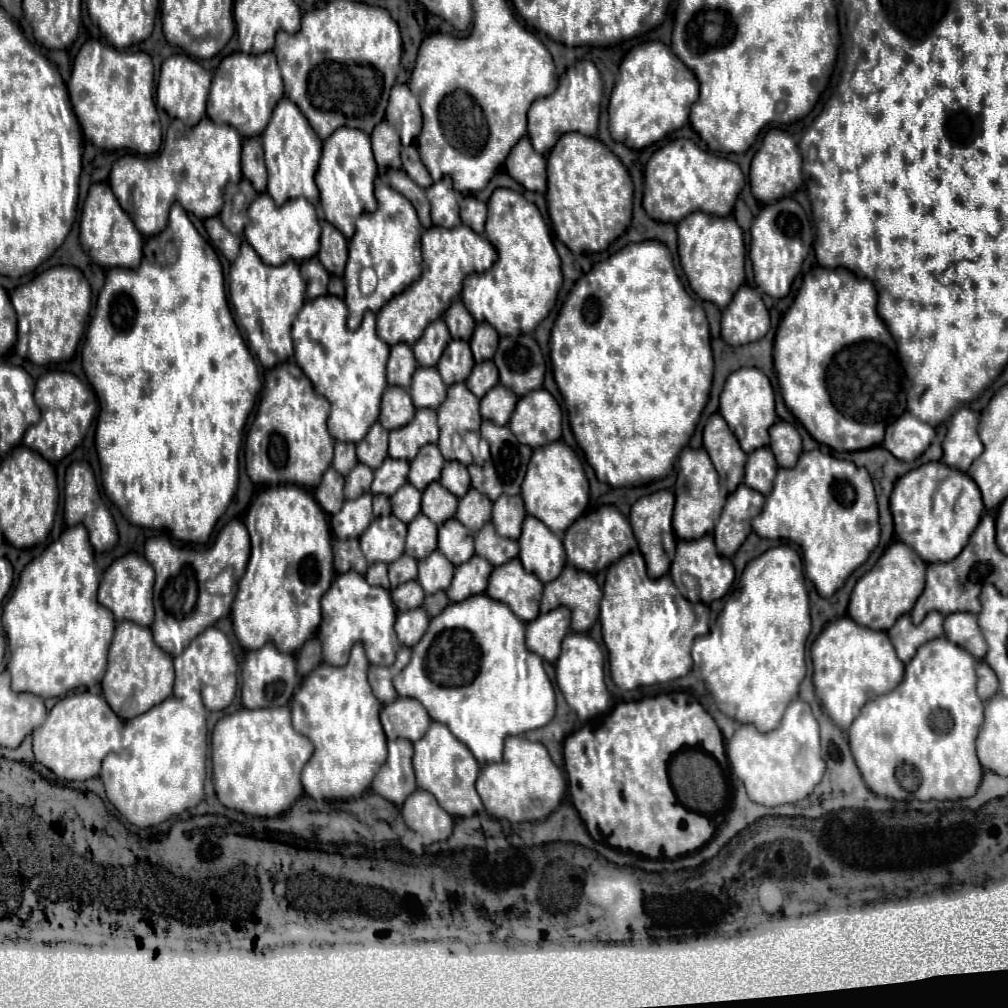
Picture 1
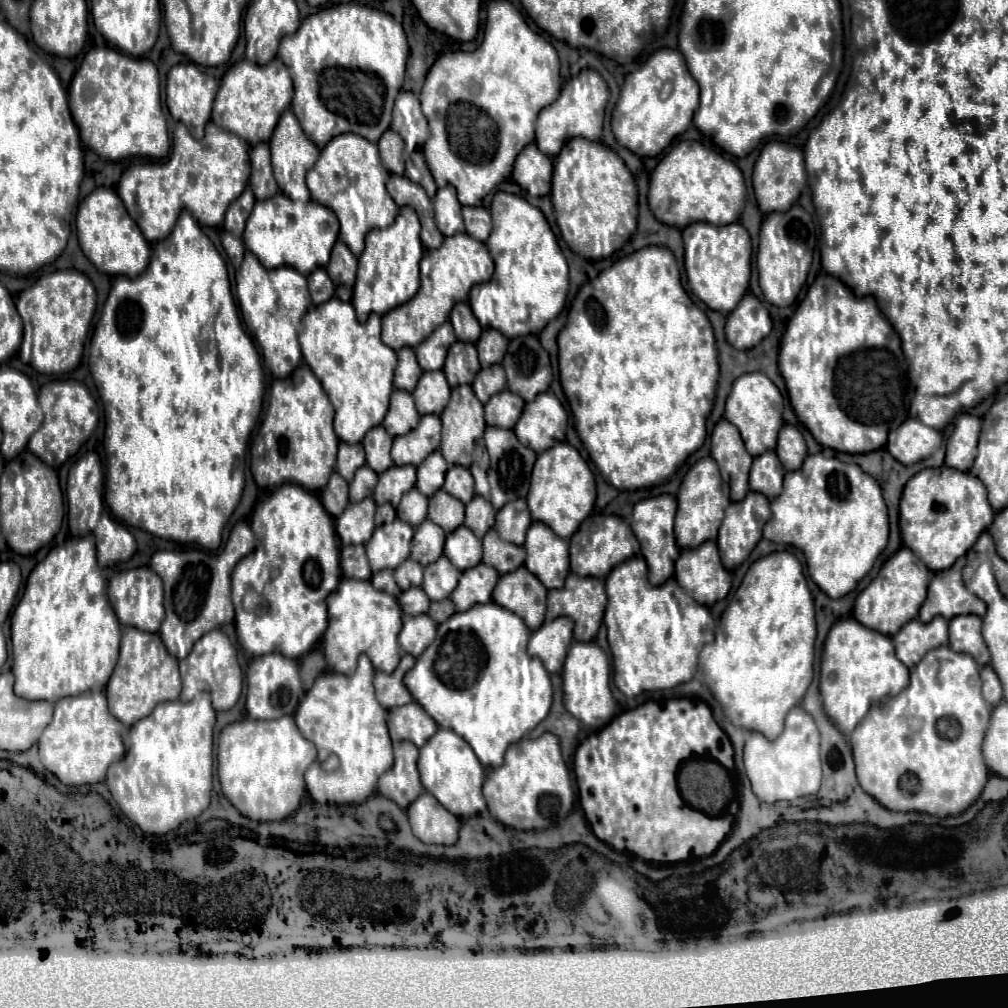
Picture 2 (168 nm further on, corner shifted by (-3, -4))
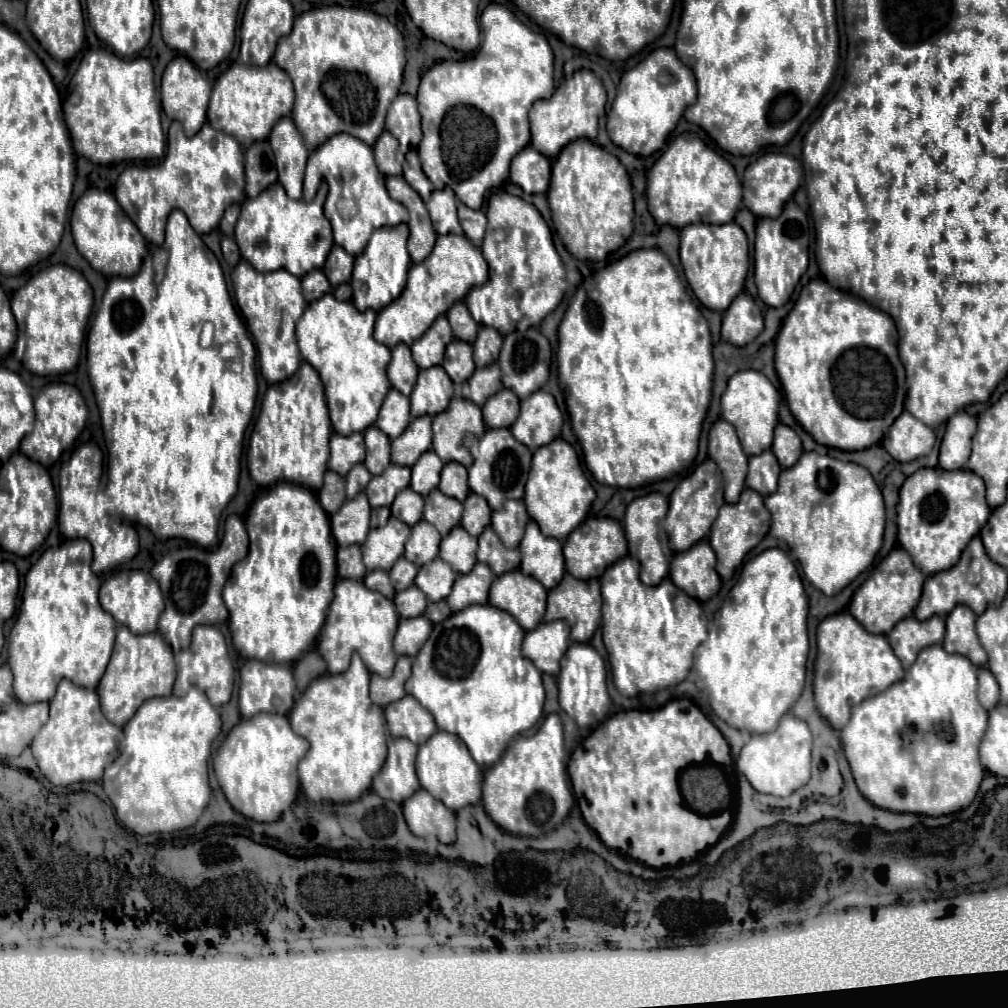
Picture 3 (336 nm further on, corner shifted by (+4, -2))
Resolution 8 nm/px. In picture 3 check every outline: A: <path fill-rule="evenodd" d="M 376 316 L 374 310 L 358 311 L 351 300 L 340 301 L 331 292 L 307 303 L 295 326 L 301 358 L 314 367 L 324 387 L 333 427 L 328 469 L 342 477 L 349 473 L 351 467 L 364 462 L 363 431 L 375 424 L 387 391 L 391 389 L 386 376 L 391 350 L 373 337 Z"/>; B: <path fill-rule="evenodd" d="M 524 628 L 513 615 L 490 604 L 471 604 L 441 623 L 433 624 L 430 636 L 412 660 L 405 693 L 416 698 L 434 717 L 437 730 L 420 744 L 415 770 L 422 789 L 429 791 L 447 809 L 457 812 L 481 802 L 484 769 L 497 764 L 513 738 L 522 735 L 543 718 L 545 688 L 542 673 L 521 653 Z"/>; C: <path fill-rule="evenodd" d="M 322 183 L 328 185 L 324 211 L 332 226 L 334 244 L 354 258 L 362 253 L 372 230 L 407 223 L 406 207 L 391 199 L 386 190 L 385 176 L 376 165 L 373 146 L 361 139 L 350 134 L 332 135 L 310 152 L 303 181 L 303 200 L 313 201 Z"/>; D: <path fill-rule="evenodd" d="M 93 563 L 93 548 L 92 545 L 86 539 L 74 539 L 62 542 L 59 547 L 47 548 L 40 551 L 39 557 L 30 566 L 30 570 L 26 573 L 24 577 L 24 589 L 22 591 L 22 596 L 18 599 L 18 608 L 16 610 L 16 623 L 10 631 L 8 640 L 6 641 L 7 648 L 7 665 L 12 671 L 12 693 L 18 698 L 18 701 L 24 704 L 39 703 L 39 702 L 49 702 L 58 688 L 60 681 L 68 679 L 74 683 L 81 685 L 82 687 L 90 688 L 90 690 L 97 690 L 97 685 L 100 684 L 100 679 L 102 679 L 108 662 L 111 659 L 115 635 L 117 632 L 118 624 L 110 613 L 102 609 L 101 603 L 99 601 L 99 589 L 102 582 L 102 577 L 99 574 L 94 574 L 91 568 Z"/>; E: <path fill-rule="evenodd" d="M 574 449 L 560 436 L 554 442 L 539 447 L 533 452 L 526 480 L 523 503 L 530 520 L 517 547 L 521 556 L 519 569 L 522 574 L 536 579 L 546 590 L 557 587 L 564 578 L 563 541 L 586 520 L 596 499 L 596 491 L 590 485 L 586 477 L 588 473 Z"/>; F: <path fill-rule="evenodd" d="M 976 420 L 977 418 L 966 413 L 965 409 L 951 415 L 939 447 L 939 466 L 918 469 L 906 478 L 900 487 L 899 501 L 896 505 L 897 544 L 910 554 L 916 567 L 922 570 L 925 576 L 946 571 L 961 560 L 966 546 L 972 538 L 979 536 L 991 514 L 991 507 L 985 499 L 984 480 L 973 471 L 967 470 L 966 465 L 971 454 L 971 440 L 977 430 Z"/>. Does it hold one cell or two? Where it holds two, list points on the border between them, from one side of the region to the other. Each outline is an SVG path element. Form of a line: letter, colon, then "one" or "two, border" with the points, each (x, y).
A: two, border (333, 432), (345, 436), (353, 432), (362, 433)
B: two, border (437, 730), (441, 729), (455, 734), (464, 743), (469, 755), (483, 769)
C: one
D: one
E: two, border (530, 519), (543, 534), (557, 538), (562, 542)
F: two, border (939, 467), (953, 469), (966, 470)

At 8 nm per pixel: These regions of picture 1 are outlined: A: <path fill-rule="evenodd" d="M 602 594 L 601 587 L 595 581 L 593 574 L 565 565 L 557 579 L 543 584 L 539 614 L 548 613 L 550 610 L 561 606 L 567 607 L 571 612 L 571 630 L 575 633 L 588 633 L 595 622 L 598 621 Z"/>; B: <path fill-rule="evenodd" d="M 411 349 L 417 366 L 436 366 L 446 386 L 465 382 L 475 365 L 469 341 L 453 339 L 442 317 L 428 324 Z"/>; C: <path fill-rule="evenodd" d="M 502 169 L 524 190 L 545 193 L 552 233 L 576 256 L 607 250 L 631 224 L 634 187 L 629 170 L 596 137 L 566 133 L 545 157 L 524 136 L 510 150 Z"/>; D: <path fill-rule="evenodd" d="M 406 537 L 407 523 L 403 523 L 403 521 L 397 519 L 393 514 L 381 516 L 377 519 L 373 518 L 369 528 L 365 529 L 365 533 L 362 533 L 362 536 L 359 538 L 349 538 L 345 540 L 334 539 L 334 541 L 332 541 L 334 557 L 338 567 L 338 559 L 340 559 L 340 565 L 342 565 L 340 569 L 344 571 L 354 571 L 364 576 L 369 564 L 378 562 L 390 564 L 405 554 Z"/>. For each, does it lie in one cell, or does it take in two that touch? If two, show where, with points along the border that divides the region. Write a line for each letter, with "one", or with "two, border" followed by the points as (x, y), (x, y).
A: one
B: two, border (452, 338), (443, 348), (436, 365)
C: two, border (546, 157), (546, 175), (545, 192)
D: two, border (359, 538), (358, 543), (361, 553), (369, 563)

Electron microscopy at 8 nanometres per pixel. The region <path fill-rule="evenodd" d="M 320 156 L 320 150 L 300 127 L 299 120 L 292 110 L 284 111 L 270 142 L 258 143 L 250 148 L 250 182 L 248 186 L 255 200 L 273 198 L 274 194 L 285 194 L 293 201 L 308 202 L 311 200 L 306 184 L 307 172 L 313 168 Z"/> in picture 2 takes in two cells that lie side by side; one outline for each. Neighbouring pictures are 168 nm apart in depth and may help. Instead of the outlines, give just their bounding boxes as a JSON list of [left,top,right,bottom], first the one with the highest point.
[[270,110,320,202],[248,142,280,200]]

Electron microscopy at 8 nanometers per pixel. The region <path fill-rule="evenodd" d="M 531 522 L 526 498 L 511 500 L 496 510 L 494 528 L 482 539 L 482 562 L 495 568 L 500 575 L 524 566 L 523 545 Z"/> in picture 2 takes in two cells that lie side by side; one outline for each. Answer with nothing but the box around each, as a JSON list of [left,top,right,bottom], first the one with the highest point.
[[494,498,531,546],[482,528,525,575]]

